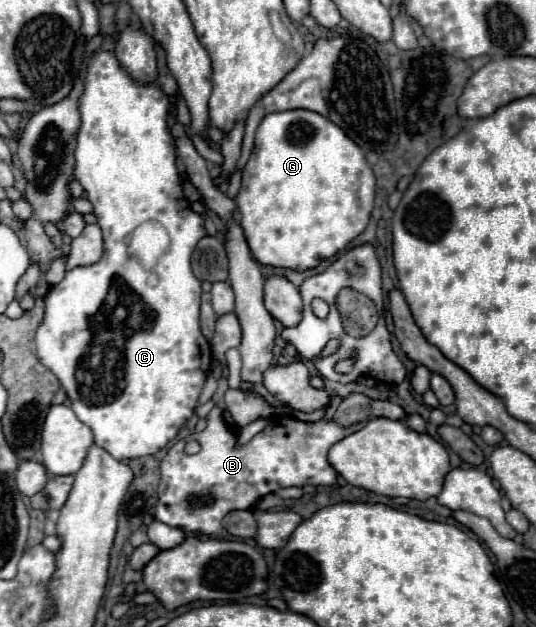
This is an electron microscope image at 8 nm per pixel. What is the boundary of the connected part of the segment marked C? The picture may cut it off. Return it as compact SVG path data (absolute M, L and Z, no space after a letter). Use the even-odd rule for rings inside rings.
M98 51L98 53L94 53L94 57L90 59L90 65L88 65L88 75L86 75L86 81L84 81L84 95L80 99L80 111L82 111L82 127L78 131L78 147L74 151L74 155L76 155L74 177L80 181L80 185L88 193L88 201L94 205L94 215L98 217L98 225L104 233L106 251L104 251L104 257L98 263L88 265L88 267L76 267L74 271L66 271L66 277L58 285L50 287L50 291L46 293L46 299L44 299L46 301L46 315L44 315L44 321L40 323L40 327L36 331L36 351L38 351L40 363L44 367L48 367L58 377L62 387L66 389L68 399L72 401L72 411L76 413L76 417L92 429L94 443L98 447L106 449L118 461L138 459L138 457L144 457L144 455L154 455L160 449L164 449L178 435L178 431L186 425L186 421L194 415L198 395L202 391L202 385L208 377L208 369L212 365L210 343L200 333L200 321L198 321L202 289L200 289L200 281L194 277L192 267L190 267L192 251L198 245L198 241L206 235L206 231L204 231L202 217L190 209L190 203L186 201L186 197L182 193L180 175L178 175L178 169L176 169L176 155L174 155L172 135L170 135L170 129L166 125L168 95L164 95L164 91L158 85L154 85L154 83L152 85L134 83L126 75L126 71L120 69L120 63L118 63L118 59L112 51ZM146 221L158 221L170 235L170 247L158 259L158 265L154 269L144 269L140 259L134 253L130 253L130 249L128 249L130 243L132 243L130 233L134 233L134 229L144 225Z

